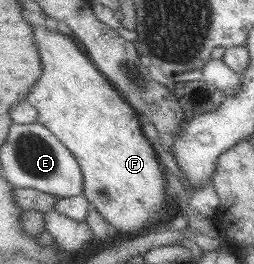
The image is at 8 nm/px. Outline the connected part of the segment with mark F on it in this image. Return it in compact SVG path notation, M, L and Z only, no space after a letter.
M34 27L34 41L40 53L44 73L26 99L38 111L36 122L47 127L78 160L83 175L83 195L108 223L124 234L125 238L134 237L144 229L167 222L162 216L164 206L168 202L165 201L164 190L166 178L162 173L163 169L160 168L159 155L143 134L138 120L139 114L111 81L98 71L94 62L82 54L80 47L68 34L54 33L44 27Z

